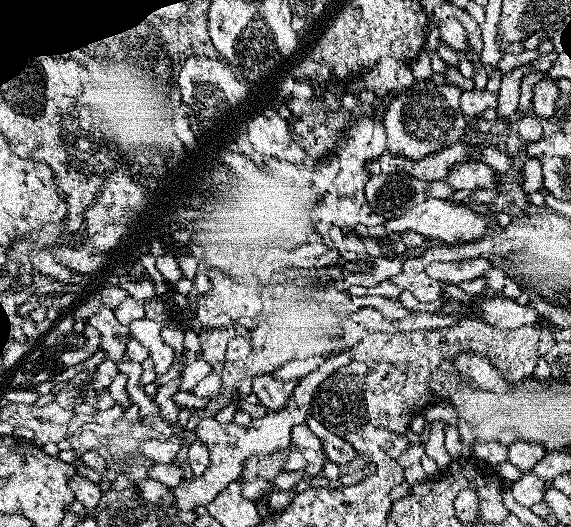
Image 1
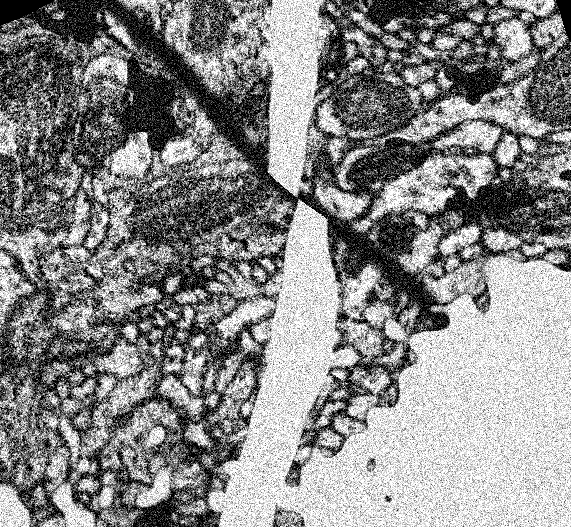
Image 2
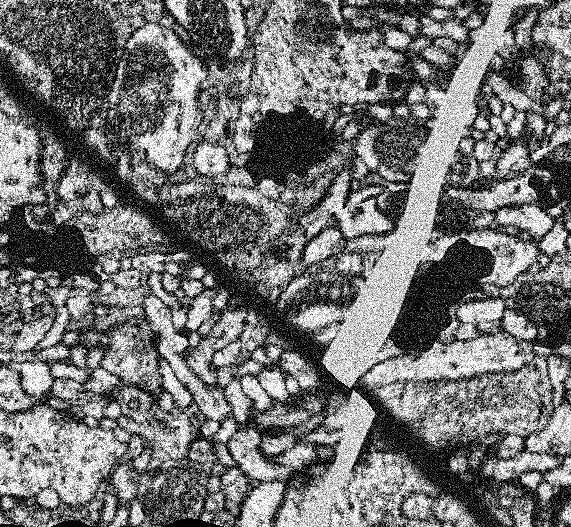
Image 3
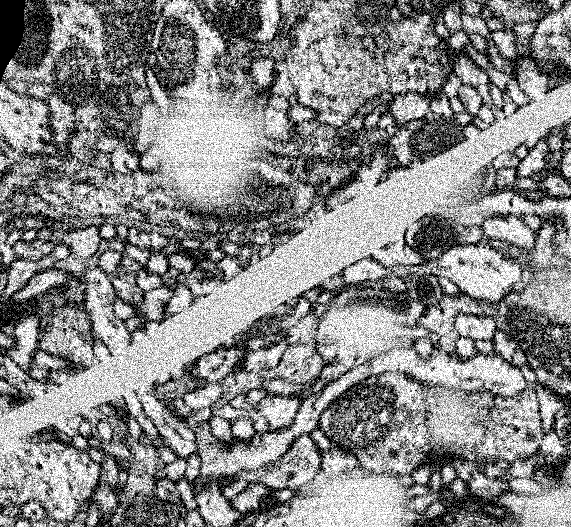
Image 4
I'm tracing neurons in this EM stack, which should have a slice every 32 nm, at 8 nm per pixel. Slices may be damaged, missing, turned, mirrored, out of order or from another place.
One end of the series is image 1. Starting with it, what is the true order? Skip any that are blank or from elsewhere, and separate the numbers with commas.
1, 4, 3, 2

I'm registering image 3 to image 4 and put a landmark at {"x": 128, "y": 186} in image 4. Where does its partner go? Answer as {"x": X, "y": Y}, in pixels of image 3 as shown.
{"x": 120, "y": 215}

